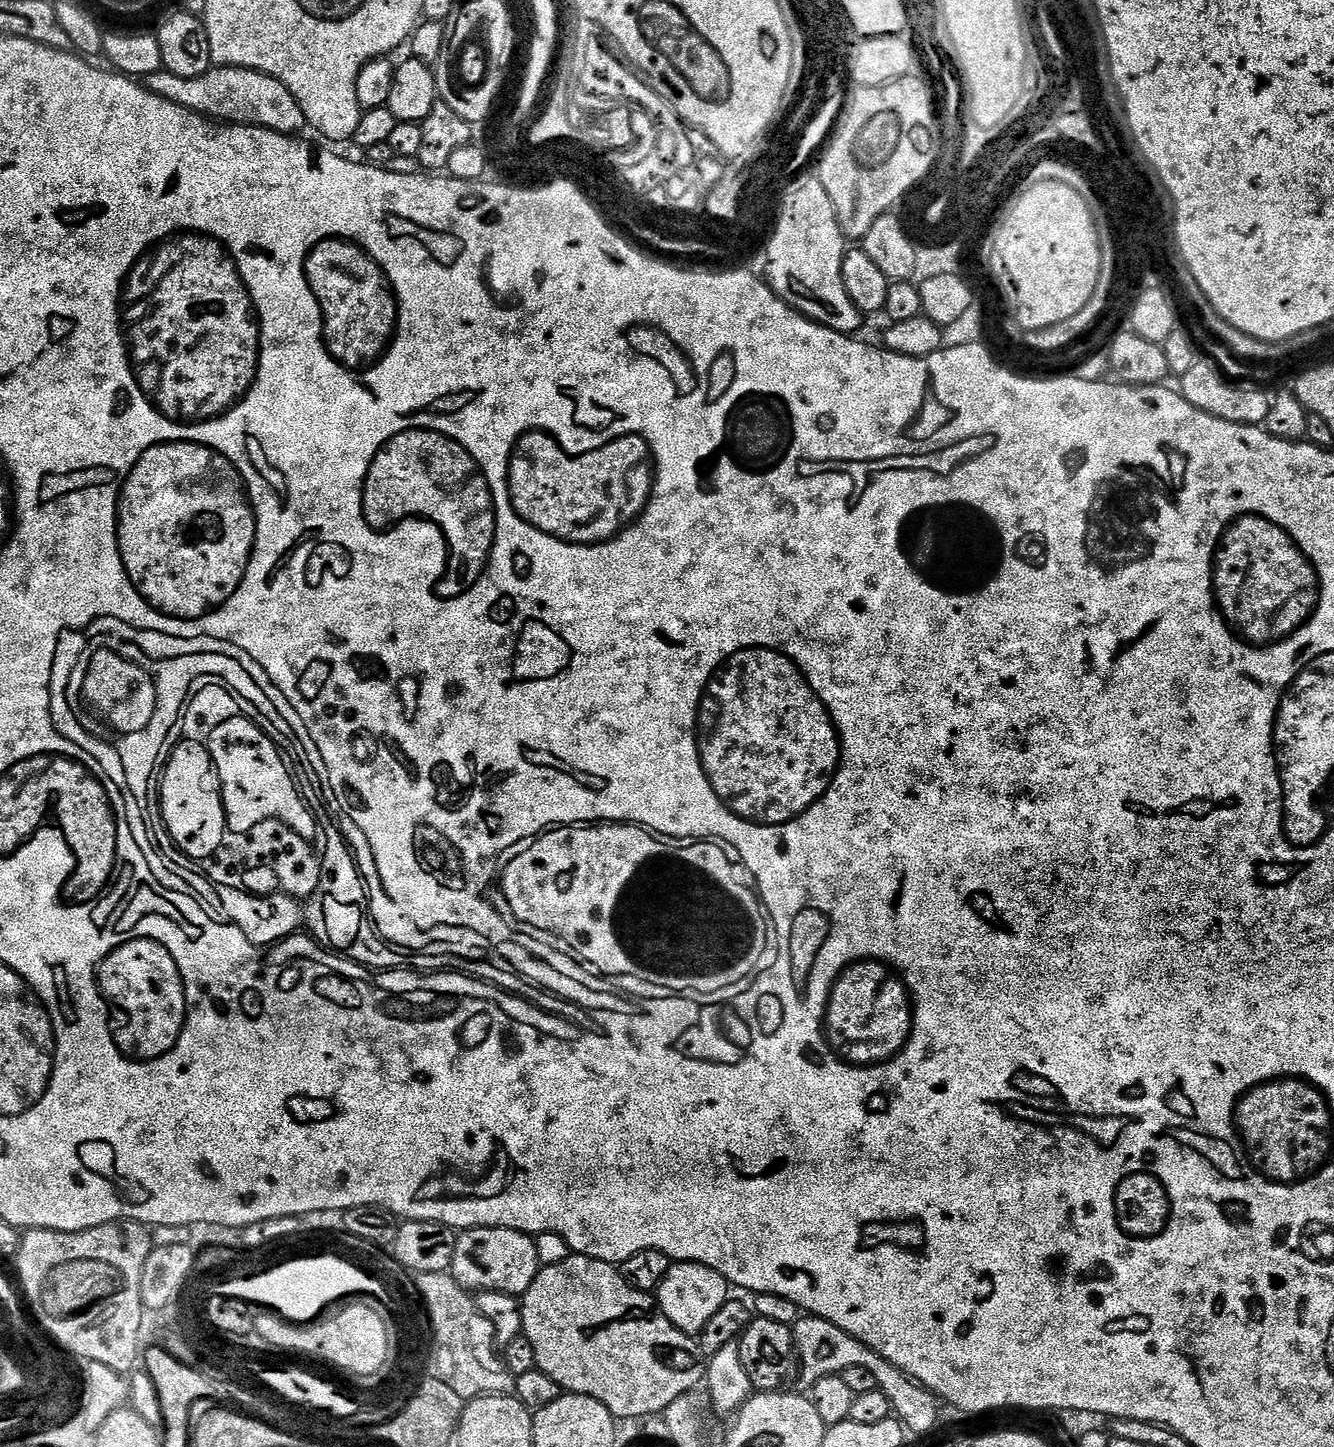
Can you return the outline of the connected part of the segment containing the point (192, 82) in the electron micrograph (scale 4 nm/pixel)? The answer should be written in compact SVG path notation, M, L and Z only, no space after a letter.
M216 66L198 78L180 78L160 69L143 77L142 83L152 93L218 122L246 124L284 135L299 133L298 130L306 128L308 124L302 108L298 106L288 87L273 76L251 71L249 68Z

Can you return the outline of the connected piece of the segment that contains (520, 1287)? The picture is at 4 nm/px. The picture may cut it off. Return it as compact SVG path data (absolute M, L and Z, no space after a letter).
M470 1228L459 1233L456 1242L456 1257L450 1271L453 1278L473 1294L500 1292L502 1295L520 1298L534 1282L541 1267L536 1241L529 1233L509 1228Z

